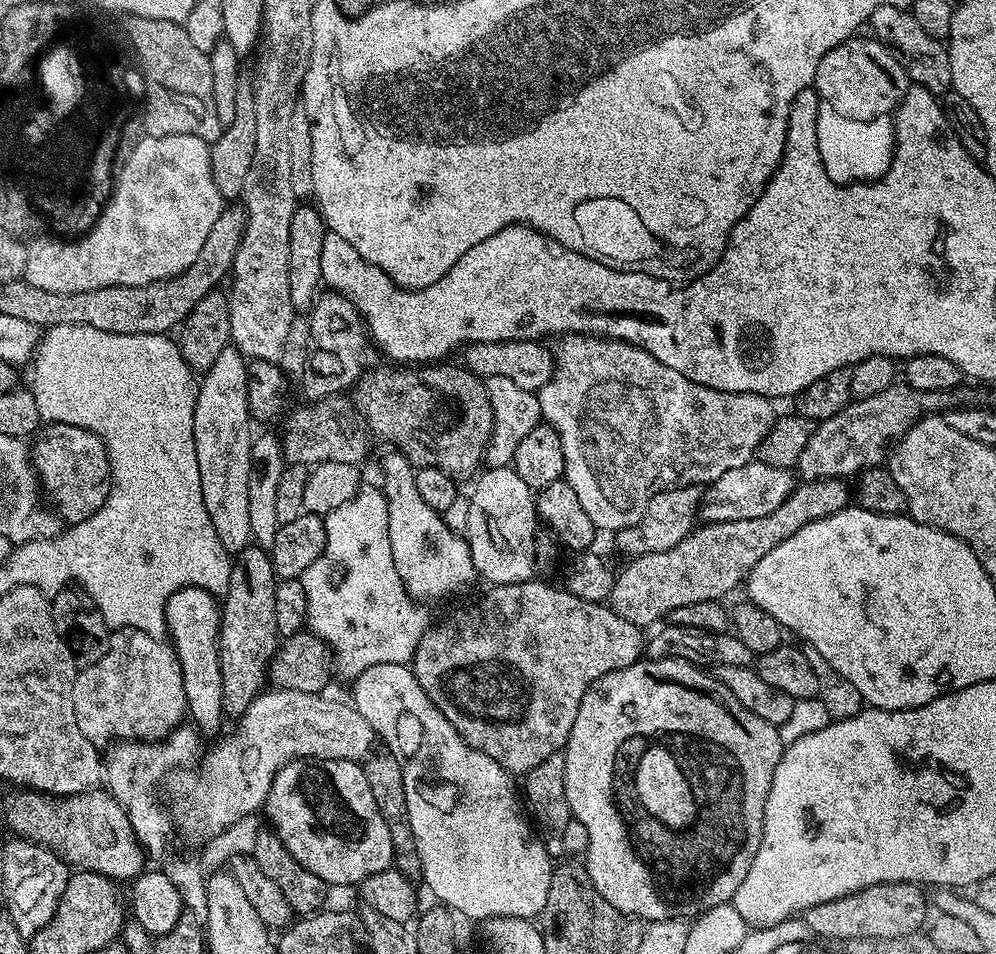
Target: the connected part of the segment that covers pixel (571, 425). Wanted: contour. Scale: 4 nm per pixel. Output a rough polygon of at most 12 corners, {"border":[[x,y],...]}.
{"border":[[565,334],[538,393],[601,533],[746,466],[769,397]]}

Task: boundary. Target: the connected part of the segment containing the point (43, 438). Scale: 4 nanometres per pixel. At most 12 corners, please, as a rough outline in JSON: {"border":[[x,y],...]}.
{"border":[[48,424],[30,448],[43,495],[68,526],[112,485],[104,443]]}

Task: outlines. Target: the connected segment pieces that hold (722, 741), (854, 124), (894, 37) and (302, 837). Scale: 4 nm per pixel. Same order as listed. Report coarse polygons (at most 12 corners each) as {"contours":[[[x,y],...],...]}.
{"contours":[[[641,658],[562,749],[590,882],[641,922],[729,903],[785,747]],[[819,96],[819,157],[836,185],[884,176],[893,115],[853,117]],[[878,6],[871,35],[895,52],[913,85],[951,89],[945,41],[911,11]],[[292,760],[262,812],[329,886],[393,867],[355,760]]]}

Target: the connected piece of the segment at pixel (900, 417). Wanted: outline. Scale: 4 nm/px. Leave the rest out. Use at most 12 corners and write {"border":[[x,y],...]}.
{"border":[[903,382],[819,421],[804,482],[883,465],[922,417],[975,405],[980,392]]}

